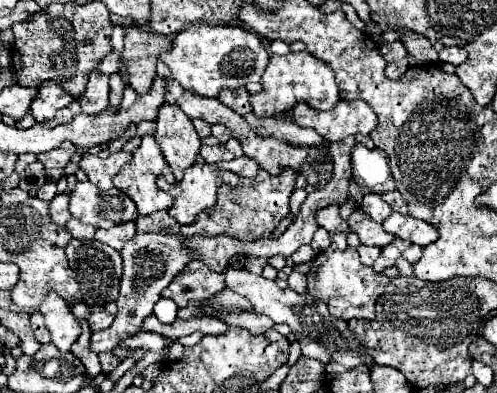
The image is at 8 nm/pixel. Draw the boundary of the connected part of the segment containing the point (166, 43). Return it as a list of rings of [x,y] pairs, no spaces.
[[[127,28],[123,56],[129,66],[129,86],[137,94],[147,94],[155,78],[159,52],[171,50],[171,38],[141,28]]]

